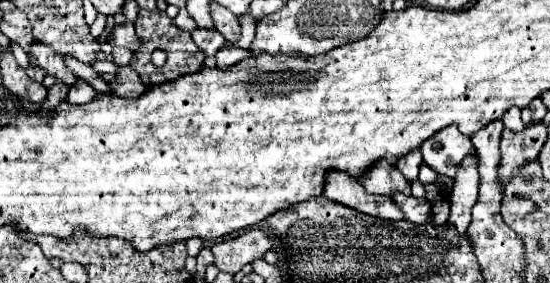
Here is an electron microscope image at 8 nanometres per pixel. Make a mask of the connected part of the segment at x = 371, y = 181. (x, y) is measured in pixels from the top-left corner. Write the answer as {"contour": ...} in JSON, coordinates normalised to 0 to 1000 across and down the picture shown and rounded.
{"contour":[[[689,569],[678,597],[671,597],[660,618],[656,654],[667,668],[667,682],[682,689],[700,689],[700,696],[715,696],[718,682],[747,689],[747,647],[707,569]]]}

